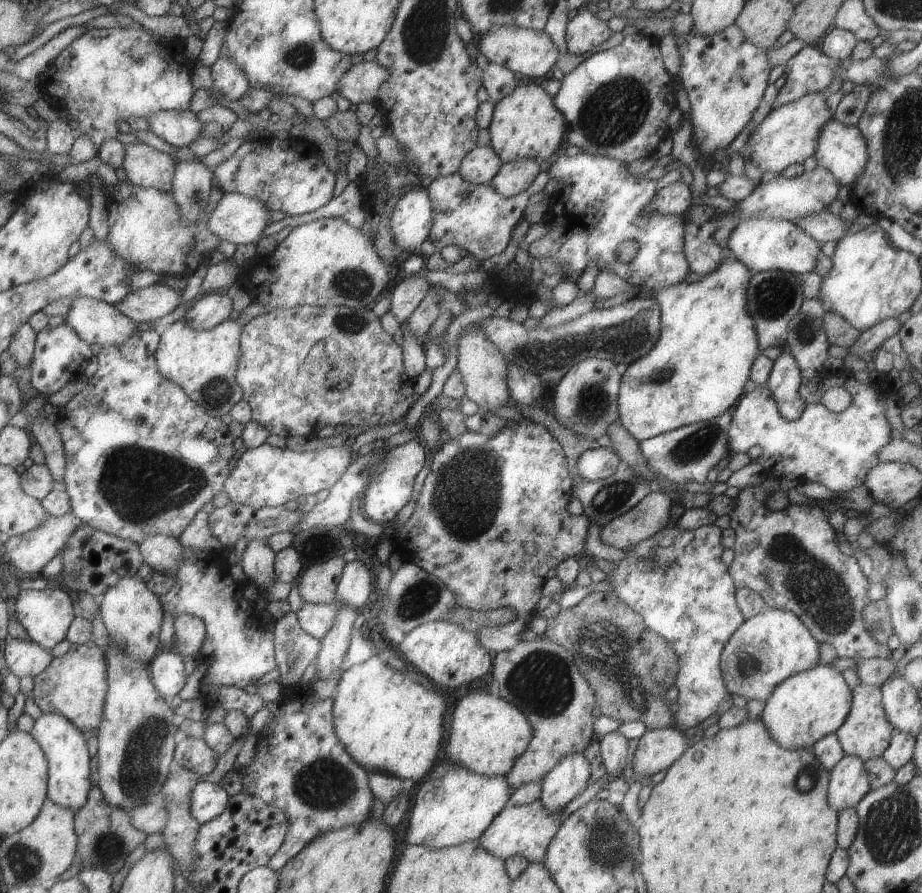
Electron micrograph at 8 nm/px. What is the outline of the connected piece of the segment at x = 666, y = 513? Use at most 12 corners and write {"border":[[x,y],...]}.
{"border":[[652,491],[601,527],[614,548],[636,546],[673,524],[672,498]]}

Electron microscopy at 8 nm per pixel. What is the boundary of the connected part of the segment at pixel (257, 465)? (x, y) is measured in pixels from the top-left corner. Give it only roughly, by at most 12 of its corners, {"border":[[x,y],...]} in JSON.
{"border":[[344,445],[245,448],[223,490],[256,510],[334,488]]}

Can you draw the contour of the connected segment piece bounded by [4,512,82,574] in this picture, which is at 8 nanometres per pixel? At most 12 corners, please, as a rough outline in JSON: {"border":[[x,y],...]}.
{"border":[[72,512],[4,543],[6,567],[40,573],[82,521]]}

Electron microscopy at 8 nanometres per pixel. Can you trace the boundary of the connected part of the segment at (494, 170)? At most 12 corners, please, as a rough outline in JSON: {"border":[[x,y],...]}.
{"border":[[491,145],[464,155],[460,176],[475,185],[489,185],[502,166]]}

